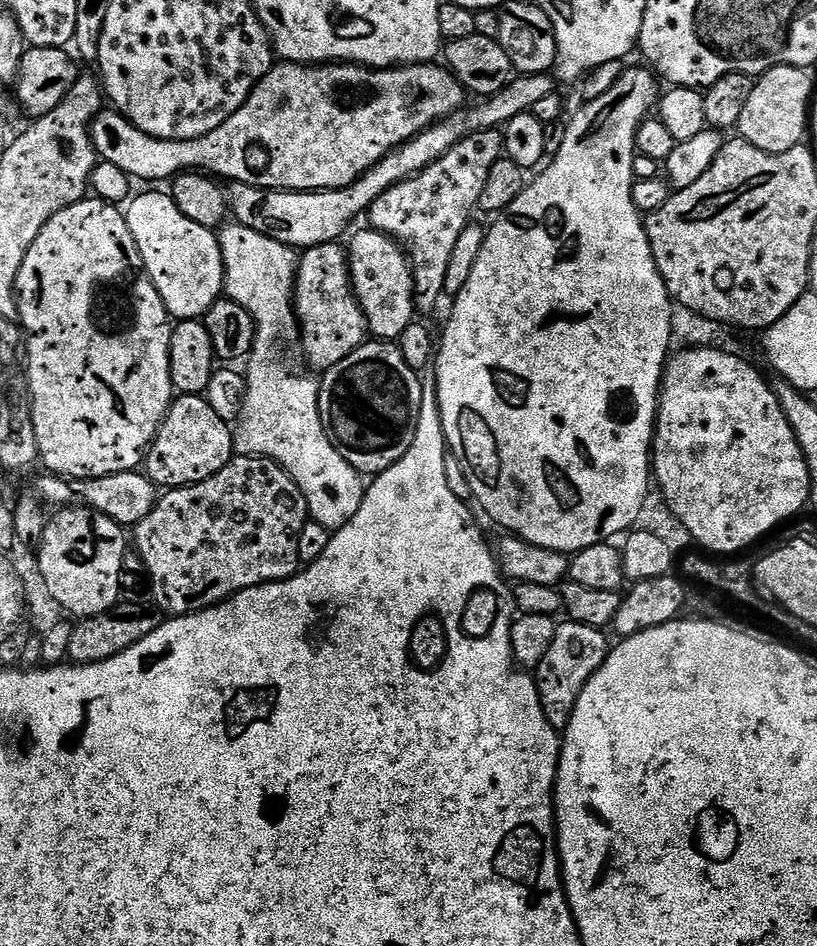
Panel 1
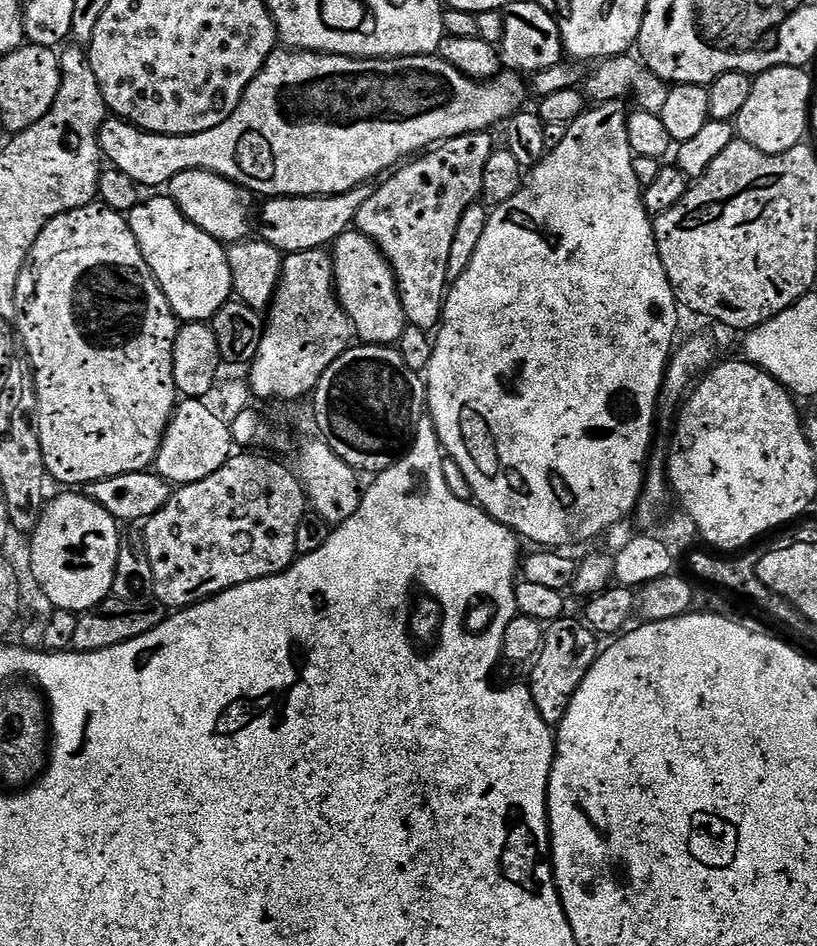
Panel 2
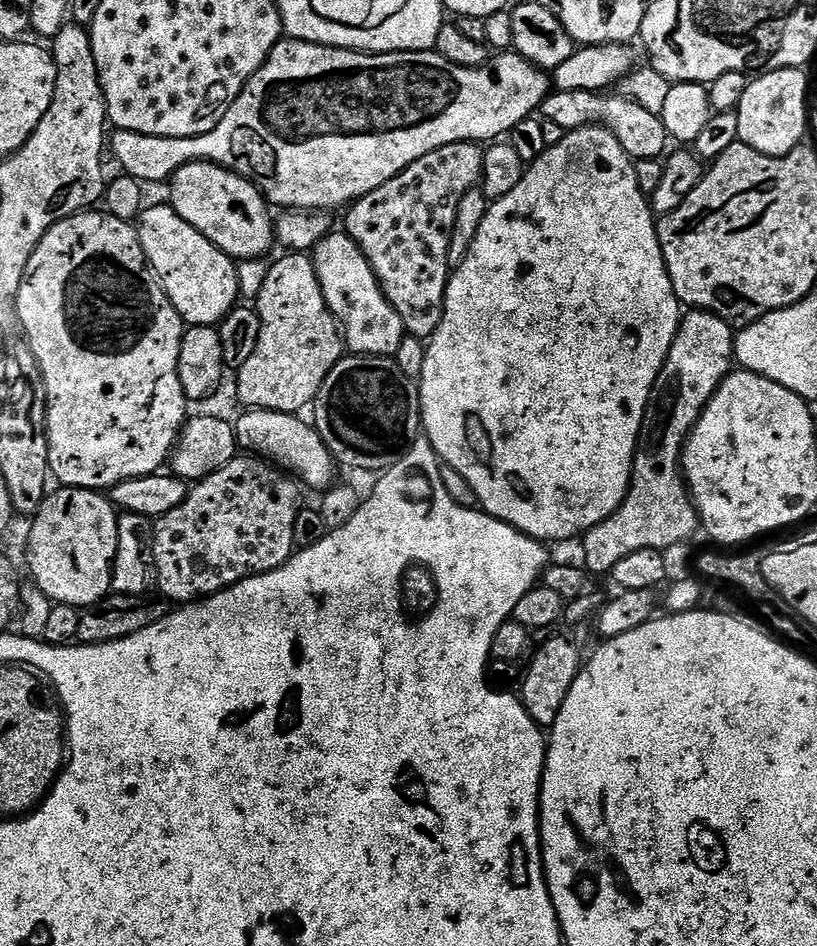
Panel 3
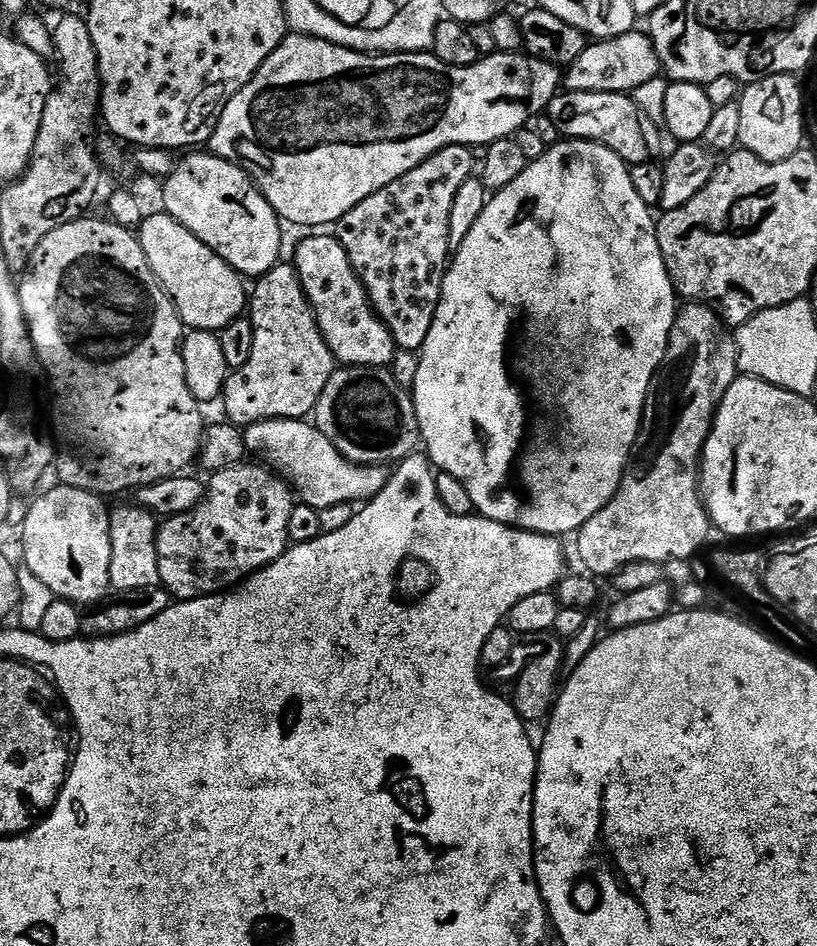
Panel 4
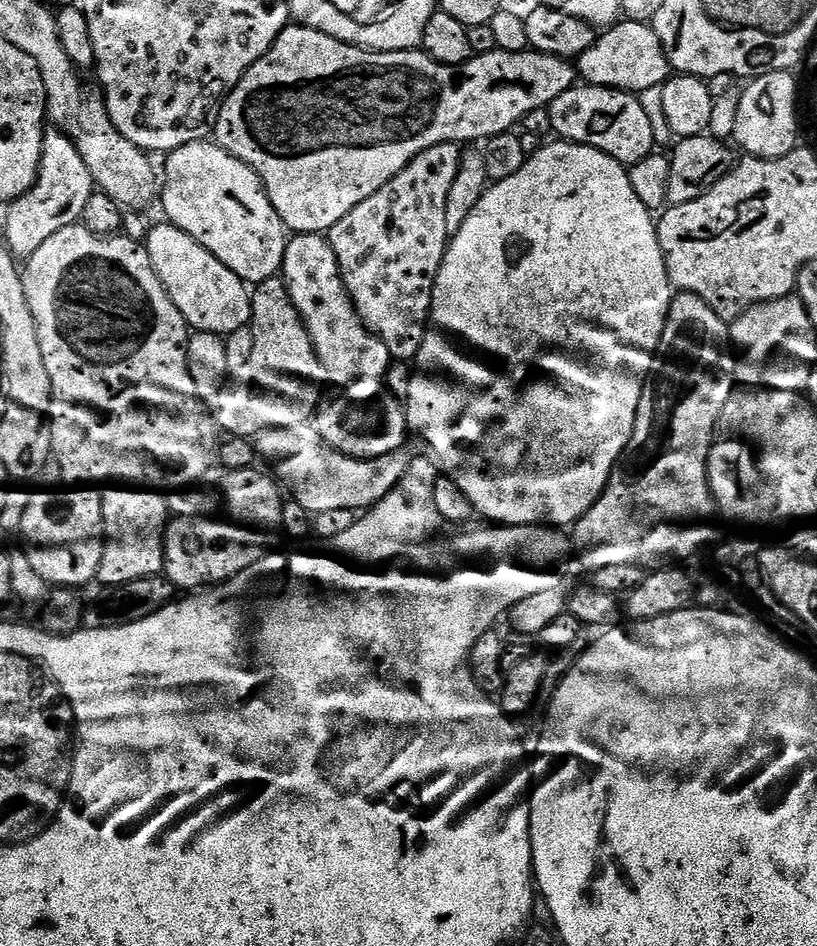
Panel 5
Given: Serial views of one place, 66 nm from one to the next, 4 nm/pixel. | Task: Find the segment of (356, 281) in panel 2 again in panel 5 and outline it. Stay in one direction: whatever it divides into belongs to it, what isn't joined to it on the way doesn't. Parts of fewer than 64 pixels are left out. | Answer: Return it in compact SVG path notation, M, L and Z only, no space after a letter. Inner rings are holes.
M315 232L293 235L286 246L282 279L290 294L290 302L294 302L294 306L314 342L314 350L318 354L318 362L322 366L327 383L343 386L358 378L379 380L387 377L388 369L394 363L390 350L386 350L386 342L382 342L382 338L369 332L367 326L362 322L362 318L358 318L356 307L352 305L350 294L342 282L342 274L338 270L338 258L330 246L327 235Z

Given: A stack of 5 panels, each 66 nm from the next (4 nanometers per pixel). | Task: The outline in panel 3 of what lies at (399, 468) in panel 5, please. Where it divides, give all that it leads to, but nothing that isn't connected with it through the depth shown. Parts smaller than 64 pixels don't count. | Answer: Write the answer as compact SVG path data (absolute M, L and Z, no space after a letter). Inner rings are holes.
M265 408L241 411L241 416L234 420L237 445L245 453L255 454L271 462L281 470L287 470L301 485L309 484L312 488L327 490L333 487L332 464L334 457L319 432L311 423L308 424L296 414L271 412Z

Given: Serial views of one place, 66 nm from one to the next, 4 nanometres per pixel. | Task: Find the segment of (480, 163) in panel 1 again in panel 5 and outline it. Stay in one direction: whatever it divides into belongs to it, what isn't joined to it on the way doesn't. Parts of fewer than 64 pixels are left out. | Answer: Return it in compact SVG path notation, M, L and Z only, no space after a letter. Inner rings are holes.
M460 144L422 150L378 194L358 202L326 233L338 258L342 282L358 318L390 350L393 361L415 361L432 318L432 291L448 249L446 202L462 159Z

